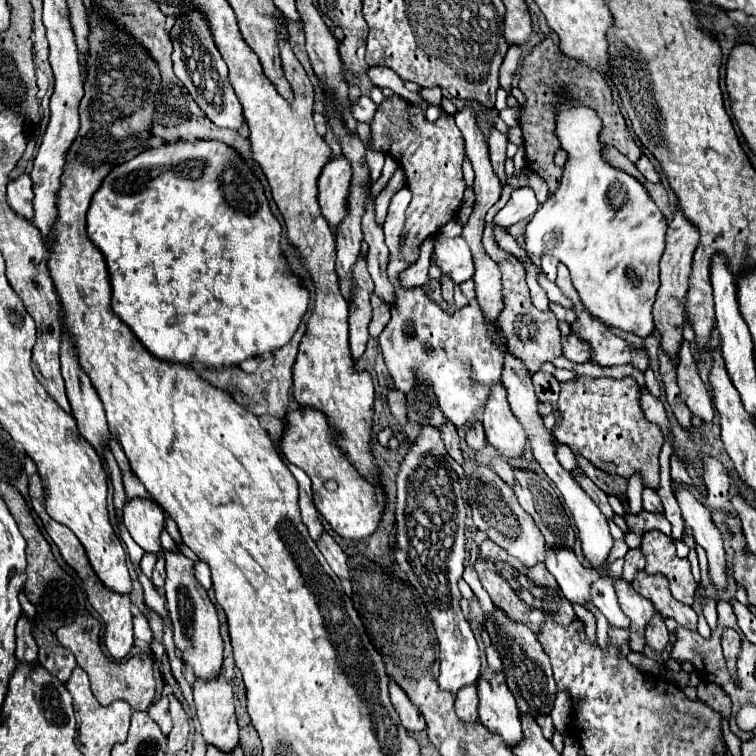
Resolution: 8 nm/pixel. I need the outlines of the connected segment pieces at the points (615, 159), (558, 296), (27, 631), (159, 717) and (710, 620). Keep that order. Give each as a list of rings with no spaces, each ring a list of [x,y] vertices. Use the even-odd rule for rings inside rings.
[[[605,144],[603,146],[603,158],[611,164],[611,166],[615,166],[615,168],[619,168],[619,170],[627,170],[627,174],[631,174],[633,178],[637,178],[643,186],[647,184],[647,180],[645,178],[641,178],[639,176],[639,170],[637,170],[637,166],[627,158],[627,156],[623,156],[615,146],[611,146],[611,144]]]
[[[539,270],[539,272],[537,272],[537,280],[539,280],[541,288],[547,292],[547,296],[549,296],[549,300],[551,300],[551,302],[557,302],[557,304],[561,304],[561,306],[565,306],[565,308],[571,308],[571,306],[573,306],[573,304],[571,304],[571,300],[569,300],[569,298],[565,298],[565,296],[561,294],[561,290],[559,290],[553,282],[549,282],[549,280],[547,280],[547,276],[545,276],[545,272],[543,272],[543,270]]]
[[[21,614],[21,618],[19,618],[15,634],[17,634],[17,650],[15,650],[17,660],[37,662],[37,644],[31,636],[31,622],[25,614]]]
[[[161,696],[161,698],[147,710],[147,714],[149,714],[149,718],[153,718],[153,720],[161,726],[163,734],[169,734],[169,730],[171,730],[171,716],[169,716],[169,700],[167,700],[167,696]]]
[[[705,600],[703,604],[703,616],[707,618],[707,624],[711,626],[711,630],[717,628],[717,608],[715,608],[715,600]]]

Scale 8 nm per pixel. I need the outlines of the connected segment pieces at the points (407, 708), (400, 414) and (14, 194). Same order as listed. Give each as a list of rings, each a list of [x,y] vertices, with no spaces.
[[[391,680],[389,684],[389,694],[391,694],[391,702],[393,702],[393,708],[397,710],[399,718],[401,718],[401,724],[409,730],[409,732],[421,732],[427,728],[423,716],[419,714],[419,710],[411,704],[411,700],[407,698],[407,694]]]
[[[391,390],[391,392],[387,394],[387,398],[389,398],[389,408],[391,408],[393,416],[395,416],[401,424],[405,424],[405,418],[407,418],[407,402],[405,402],[405,394],[399,392],[399,390]]]
[[[23,174],[7,184],[7,202],[17,216],[25,220],[33,218],[33,188],[29,174]]]

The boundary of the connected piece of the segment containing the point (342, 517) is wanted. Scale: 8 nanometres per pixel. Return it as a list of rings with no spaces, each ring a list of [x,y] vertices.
[[[297,408],[295,412],[287,412],[285,432],[281,436],[279,448],[291,464],[301,468],[311,478],[315,508],[341,538],[359,540],[375,532],[385,508],[385,494],[381,488],[369,484],[349,464],[349,460],[337,448],[323,412],[315,408]]]

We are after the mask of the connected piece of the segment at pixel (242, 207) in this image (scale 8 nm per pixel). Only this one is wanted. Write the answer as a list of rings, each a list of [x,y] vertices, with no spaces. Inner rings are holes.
[[[199,140],[195,144],[191,142],[173,142],[163,144],[159,148],[145,150],[137,154],[133,160],[119,164],[103,182],[103,186],[95,192],[89,212],[87,212],[87,234],[91,242],[103,252],[111,288],[113,288],[113,300],[111,308],[113,312],[137,334],[141,344],[153,352],[157,358],[167,362],[179,362],[179,364],[201,364],[205,368],[229,368],[237,366],[247,358],[257,358],[265,352],[275,352],[283,348],[291,336],[297,332],[297,326],[309,306],[309,290],[301,284],[299,276],[293,274],[287,258],[281,250],[281,224],[273,216],[269,202],[265,198],[263,186],[257,180],[257,176],[245,166],[243,158],[229,146],[213,140]],[[197,164],[203,164],[203,174],[197,180],[191,180],[187,176],[187,170],[195,168]]]

